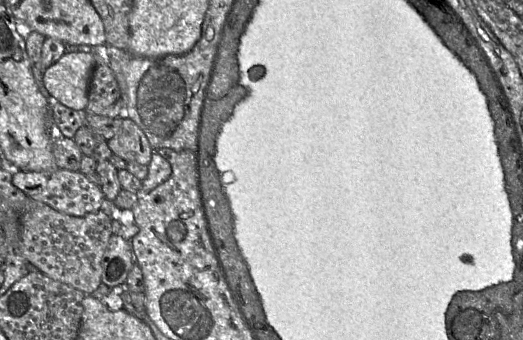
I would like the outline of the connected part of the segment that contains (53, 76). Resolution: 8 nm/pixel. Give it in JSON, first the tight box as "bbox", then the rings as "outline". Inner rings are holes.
{"bbox":[43,52,95,110],"outline":[[[91,52],[64,53],[45,69],[43,85],[50,96],[62,105],[74,110],[85,110],[95,64]]]}

